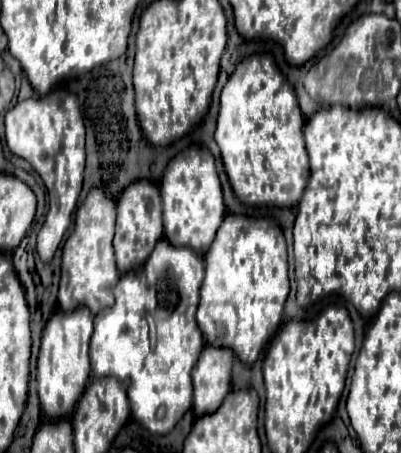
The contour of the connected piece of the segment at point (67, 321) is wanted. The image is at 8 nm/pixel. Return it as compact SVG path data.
M77 306L71 312L57 310L45 324L41 334L41 348L37 358L37 392L43 414L49 420L69 416L83 394L83 388L91 374L89 364L89 340L93 334L93 316L87 306Z

